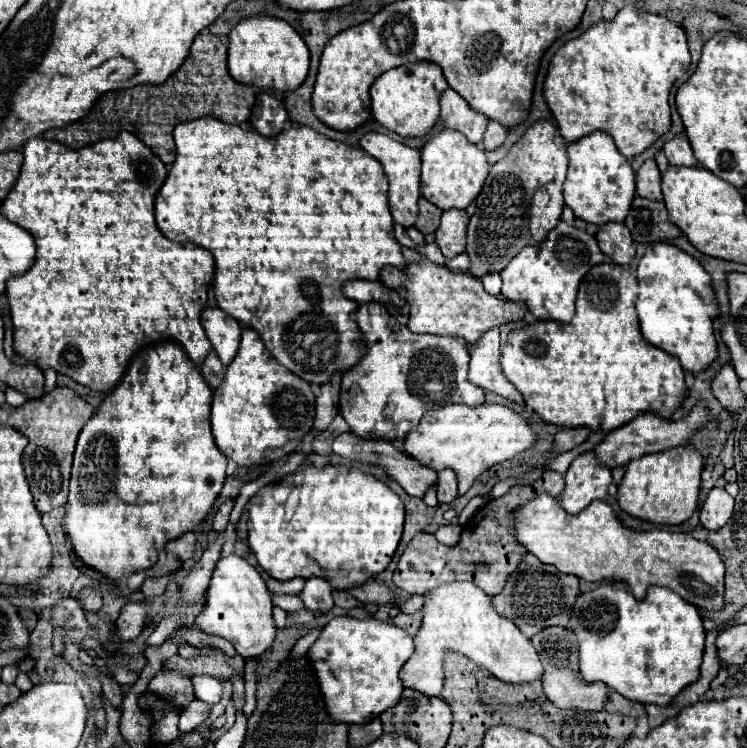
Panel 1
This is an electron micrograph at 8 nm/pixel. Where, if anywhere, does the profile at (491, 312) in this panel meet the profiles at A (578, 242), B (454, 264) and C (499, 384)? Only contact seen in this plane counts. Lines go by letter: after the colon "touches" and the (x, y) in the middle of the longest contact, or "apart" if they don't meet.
A: touches (518, 302)
B: touches (453, 271)
C: touches (484, 335)

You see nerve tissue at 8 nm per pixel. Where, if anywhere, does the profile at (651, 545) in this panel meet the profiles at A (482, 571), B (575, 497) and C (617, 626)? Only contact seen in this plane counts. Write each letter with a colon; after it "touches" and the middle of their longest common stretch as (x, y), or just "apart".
A: touches (521, 507)
B: touches (578, 512)
C: touches (652, 586)

